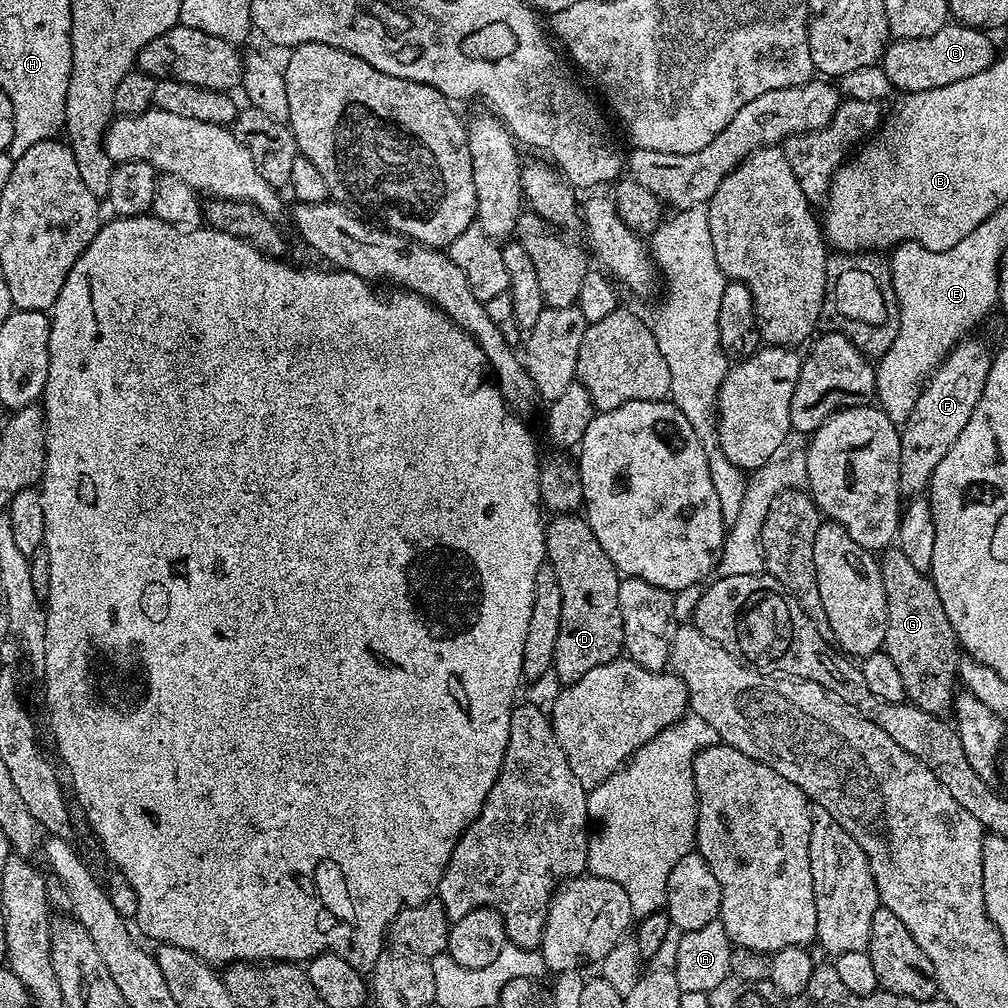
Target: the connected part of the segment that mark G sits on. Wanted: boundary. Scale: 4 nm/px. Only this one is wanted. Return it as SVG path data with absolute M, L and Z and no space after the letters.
M898 546L885 548L879 553L882 586L888 601L886 602L886 638L882 651L890 654L894 666L898 666L898 674L902 674L904 695L914 706L927 712L944 714L951 709L958 691L958 673L962 659L962 649L956 642L954 626L950 626L950 618L946 618L946 610L942 606L942 598L938 598L938 590L932 584L931 575L919 572L917 568L902 554Z

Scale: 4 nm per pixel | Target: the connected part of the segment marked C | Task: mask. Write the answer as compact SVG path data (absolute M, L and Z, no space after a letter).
M950 22L942 26L938 34L930 34L927 38L893 39L884 49L882 67L893 89L901 93L950 86L950 82L962 82L962 78L986 70L996 59L998 48L988 36L991 35L987 31Z

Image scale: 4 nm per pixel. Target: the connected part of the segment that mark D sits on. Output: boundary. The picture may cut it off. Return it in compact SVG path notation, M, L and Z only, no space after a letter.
M556 514L551 519L547 521L544 529L546 563L554 570L558 586L562 590L562 622L558 626L558 642L554 642L552 668L554 676L556 672L557 678L561 680L559 683L567 686L582 678L582 674L594 670L594 666L602 666L621 655L624 635L618 590L622 576L616 571L614 562L608 557L606 550L602 550L598 538L594 538L594 530L590 530L583 515Z

